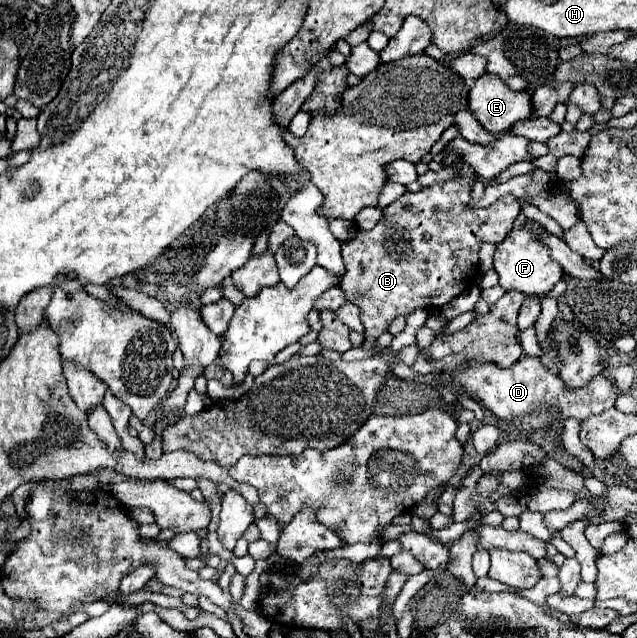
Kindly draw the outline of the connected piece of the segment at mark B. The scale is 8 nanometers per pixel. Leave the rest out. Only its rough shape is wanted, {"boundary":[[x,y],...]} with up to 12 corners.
{"boundary":[[472,170],[342,242],[364,348],[474,286],[520,214],[468,208]]}

